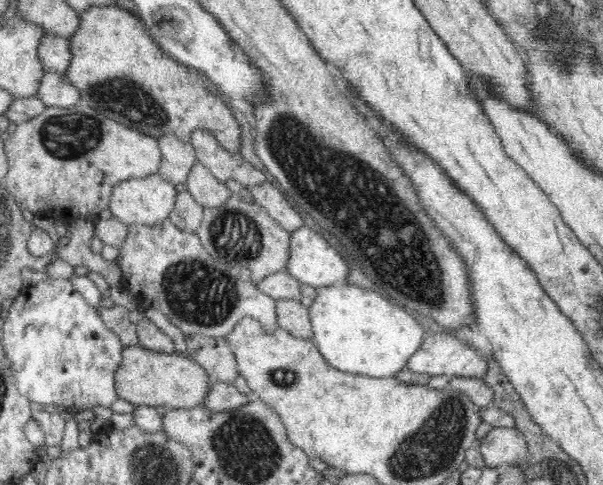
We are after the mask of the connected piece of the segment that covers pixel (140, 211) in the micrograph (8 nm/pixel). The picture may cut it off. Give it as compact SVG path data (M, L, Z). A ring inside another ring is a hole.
M157 173L144 178L132 178L114 186L109 200L109 209L116 219L126 225L138 223L152 226L154 223L160 223L169 218L169 212L175 203L176 193L175 185L165 181Z

